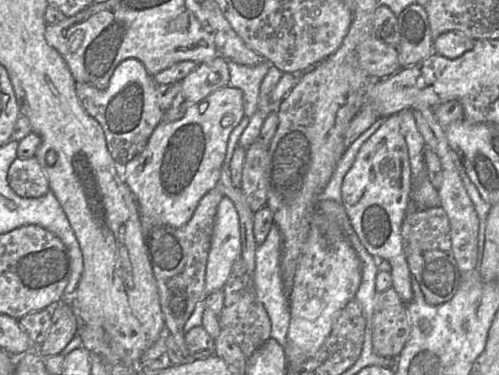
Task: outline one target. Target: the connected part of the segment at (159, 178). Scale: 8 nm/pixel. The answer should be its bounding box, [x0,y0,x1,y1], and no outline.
[121,85,244,228]

